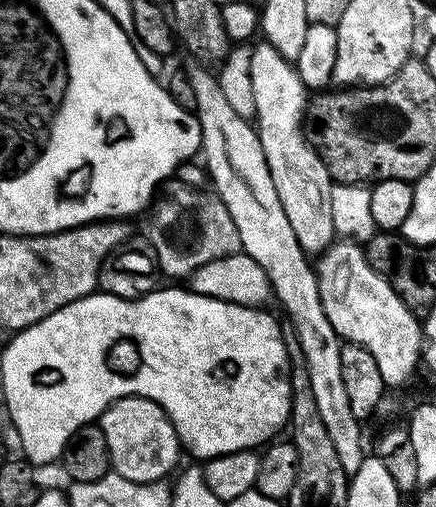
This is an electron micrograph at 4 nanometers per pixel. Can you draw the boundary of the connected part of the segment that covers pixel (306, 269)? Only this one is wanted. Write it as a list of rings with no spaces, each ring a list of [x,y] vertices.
[[[201,63],[190,66],[187,76],[195,91],[199,149],[202,154],[205,152],[203,165],[207,170],[208,180],[211,185],[213,181],[212,188],[227,207],[227,211],[231,211],[231,219],[235,219],[243,252],[255,259],[259,267],[263,267],[272,296],[281,300],[287,319],[294,323],[299,345],[303,347],[303,354],[307,359],[312,394],[315,395],[319,416],[331,437],[332,446],[342,464],[342,471],[352,475],[359,471],[367,456],[365,445],[361,442],[363,425],[355,419],[351,402],[347,399],[347,391],[343,387],[343,366],[339,364],[343,341],[337,336],[335,327],[331,327],[323,311],[314,266],[305,262],[307,254],[301,248],[299,239],[295,239],[291,223],[287,223],[283,203],[279,203],[275,183],[271,183],[271,171],[267,171],[267,159],[263,159],[263,143],[259,143],[256,128],[227,104],[223,87],[219,87],[217,82],[217,73],[209,70],[212,68]]]

